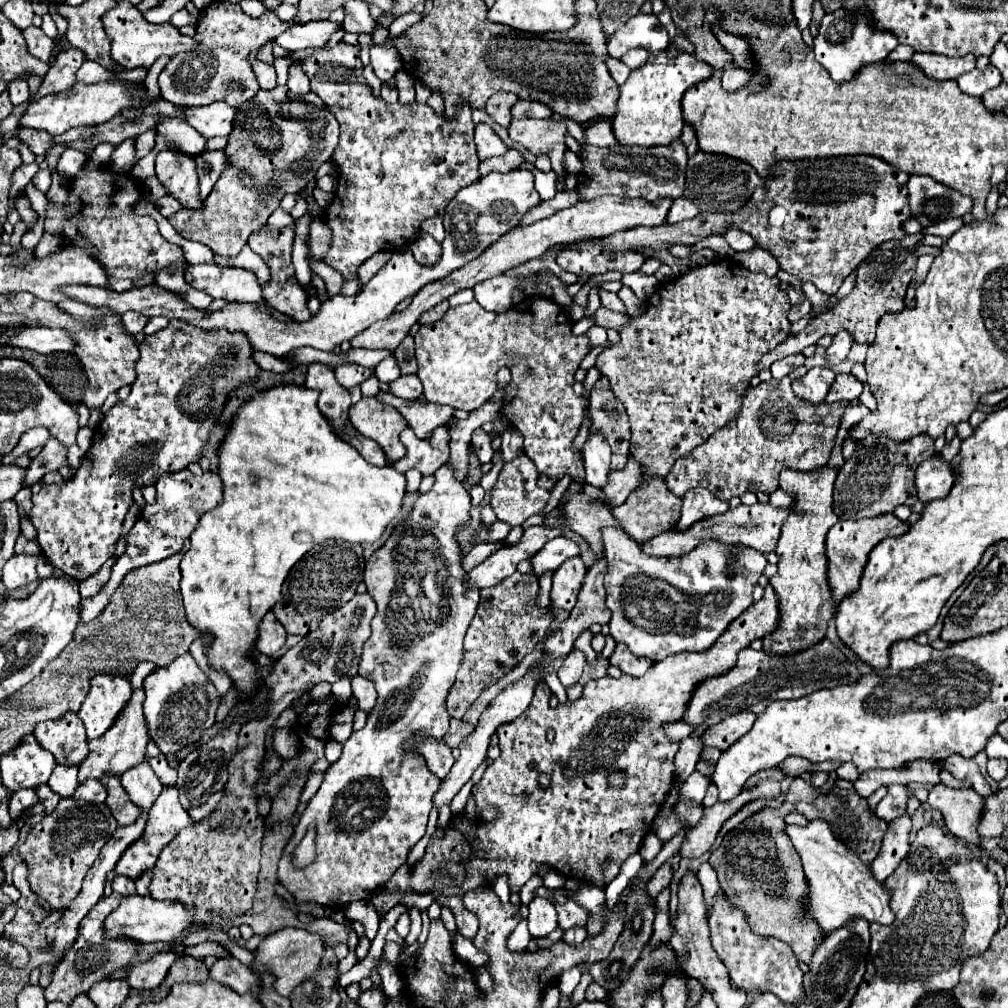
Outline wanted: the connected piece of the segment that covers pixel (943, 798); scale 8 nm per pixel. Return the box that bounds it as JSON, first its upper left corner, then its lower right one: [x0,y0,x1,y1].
[928,784,982,846]

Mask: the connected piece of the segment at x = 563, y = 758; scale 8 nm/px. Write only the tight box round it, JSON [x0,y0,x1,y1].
[410,584,778,938]

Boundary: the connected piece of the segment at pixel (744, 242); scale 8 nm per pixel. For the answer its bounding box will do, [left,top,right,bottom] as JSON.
[722,226,756,252]

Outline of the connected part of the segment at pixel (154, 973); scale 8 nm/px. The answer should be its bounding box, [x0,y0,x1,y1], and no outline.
[128,952,180,990]

